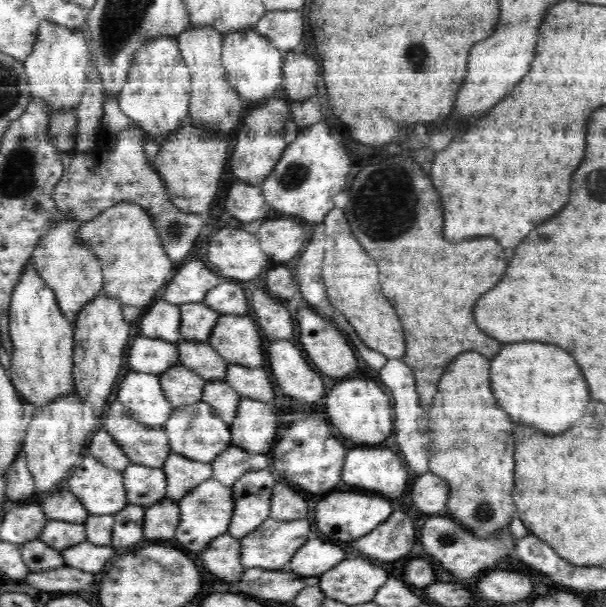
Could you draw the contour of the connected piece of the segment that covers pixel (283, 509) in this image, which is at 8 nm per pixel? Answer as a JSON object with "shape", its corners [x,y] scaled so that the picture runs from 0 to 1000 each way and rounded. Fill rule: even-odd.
{"shape":[[[454,796],[447,815],[449,855],[485,858],[488,853],[505,852],[508,845],[508,829],[495,812],[482,809],[465,796]]]}

